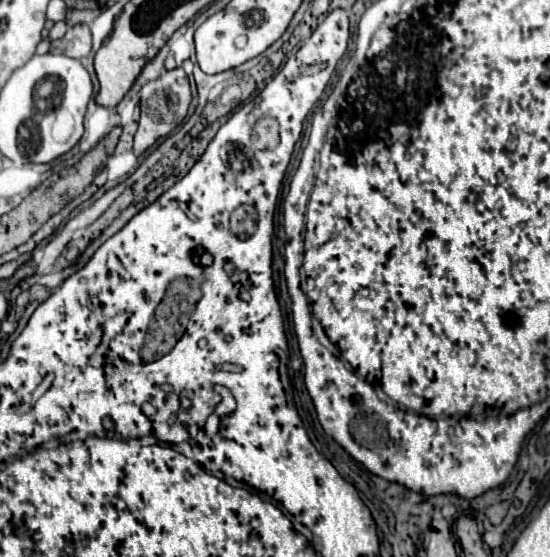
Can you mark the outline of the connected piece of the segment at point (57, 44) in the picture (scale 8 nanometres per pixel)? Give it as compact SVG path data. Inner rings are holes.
M73 25L65 33L65 37L51 41L53 53L63 53L69 57L87 57L91 51L91 31L87 25Z

